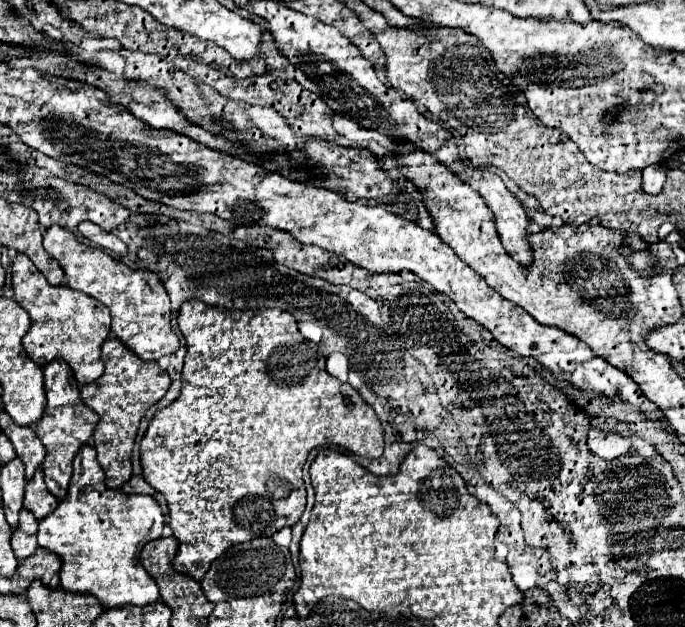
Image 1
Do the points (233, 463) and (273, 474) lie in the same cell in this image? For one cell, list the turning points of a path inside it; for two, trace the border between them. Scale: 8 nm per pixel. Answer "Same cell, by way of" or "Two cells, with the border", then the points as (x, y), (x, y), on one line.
Same cell, by way of (264, 472)

